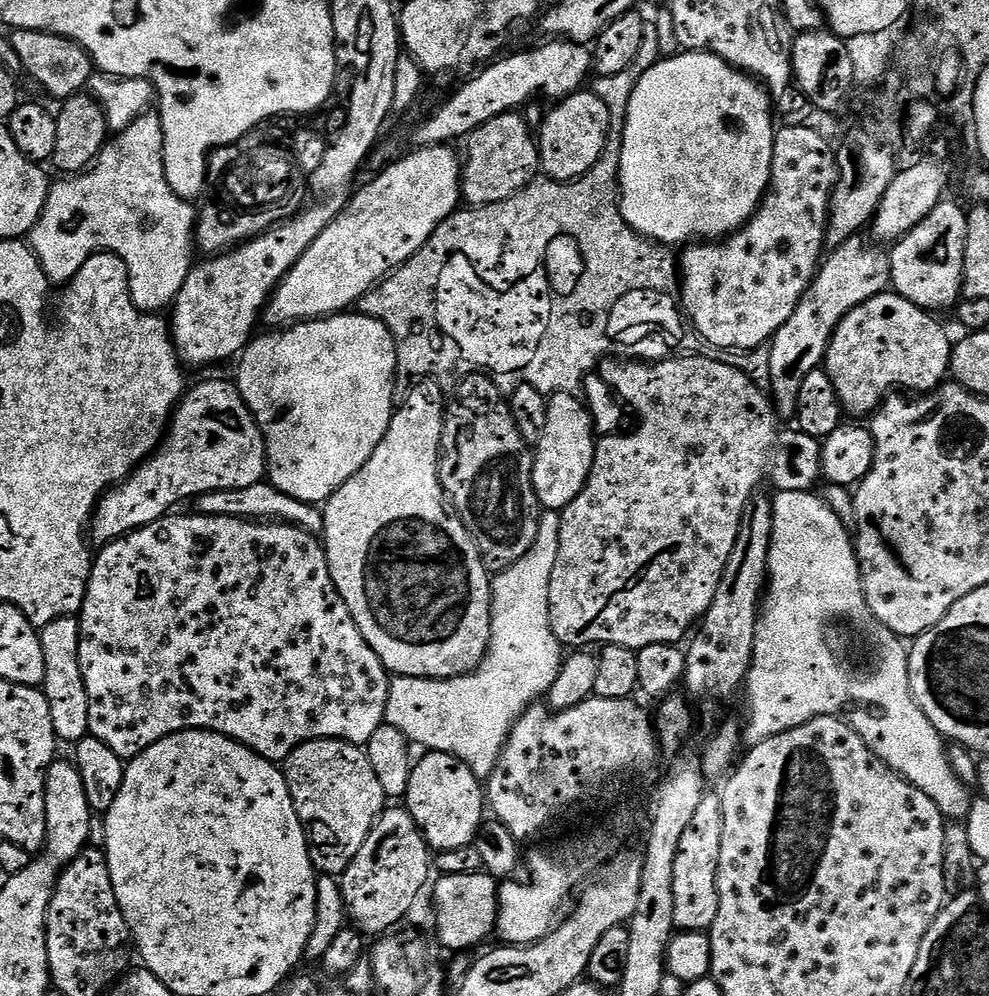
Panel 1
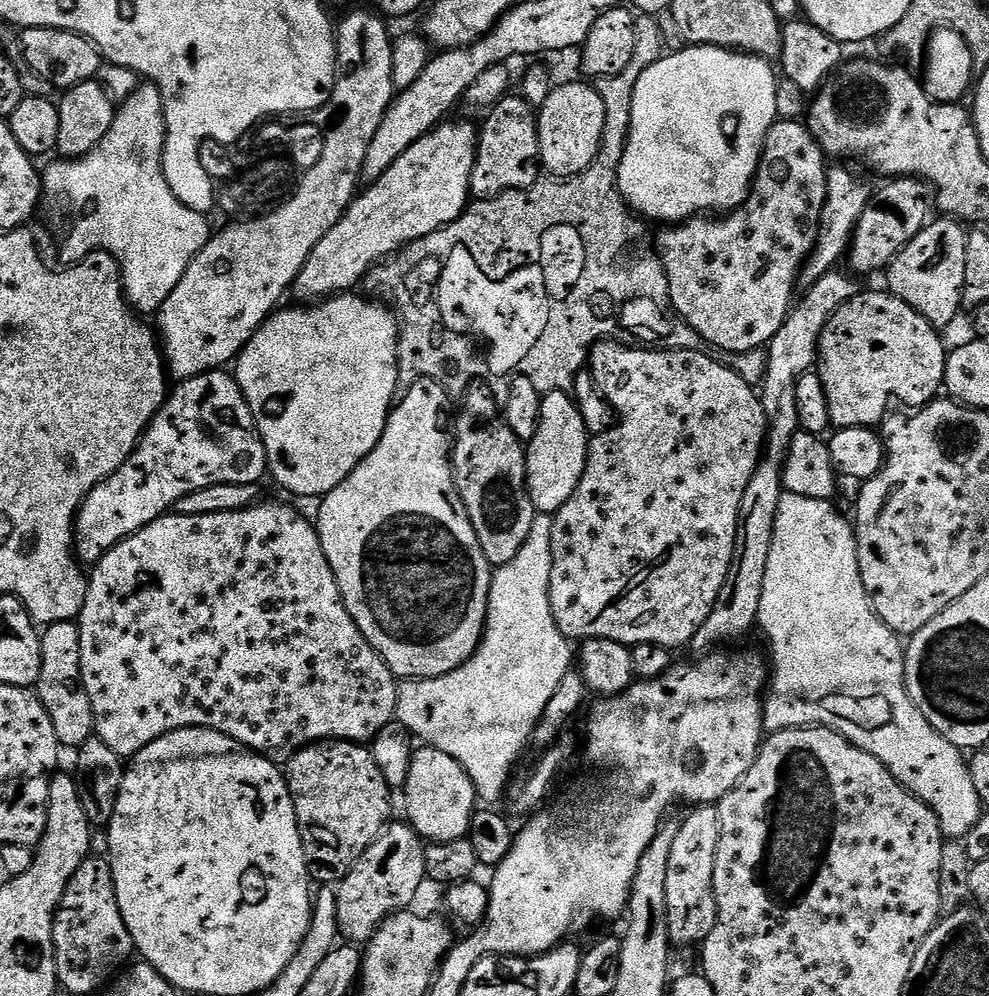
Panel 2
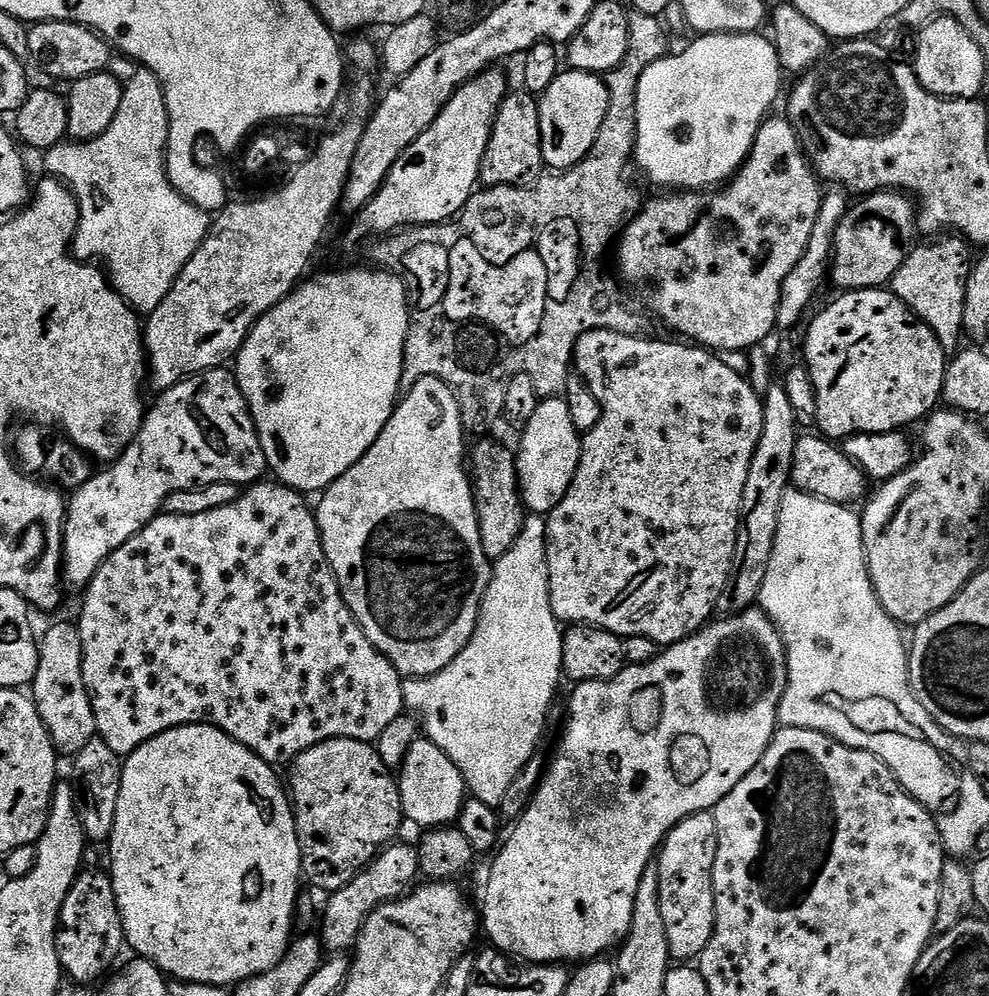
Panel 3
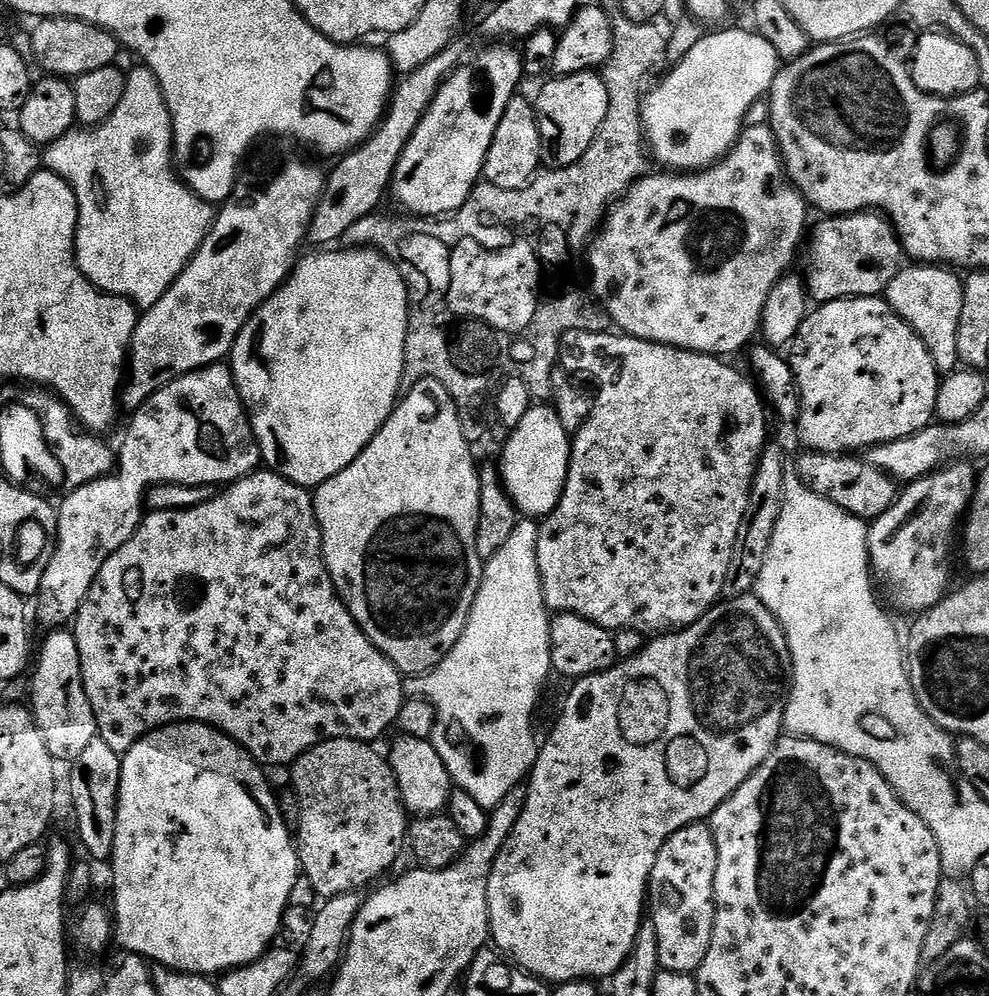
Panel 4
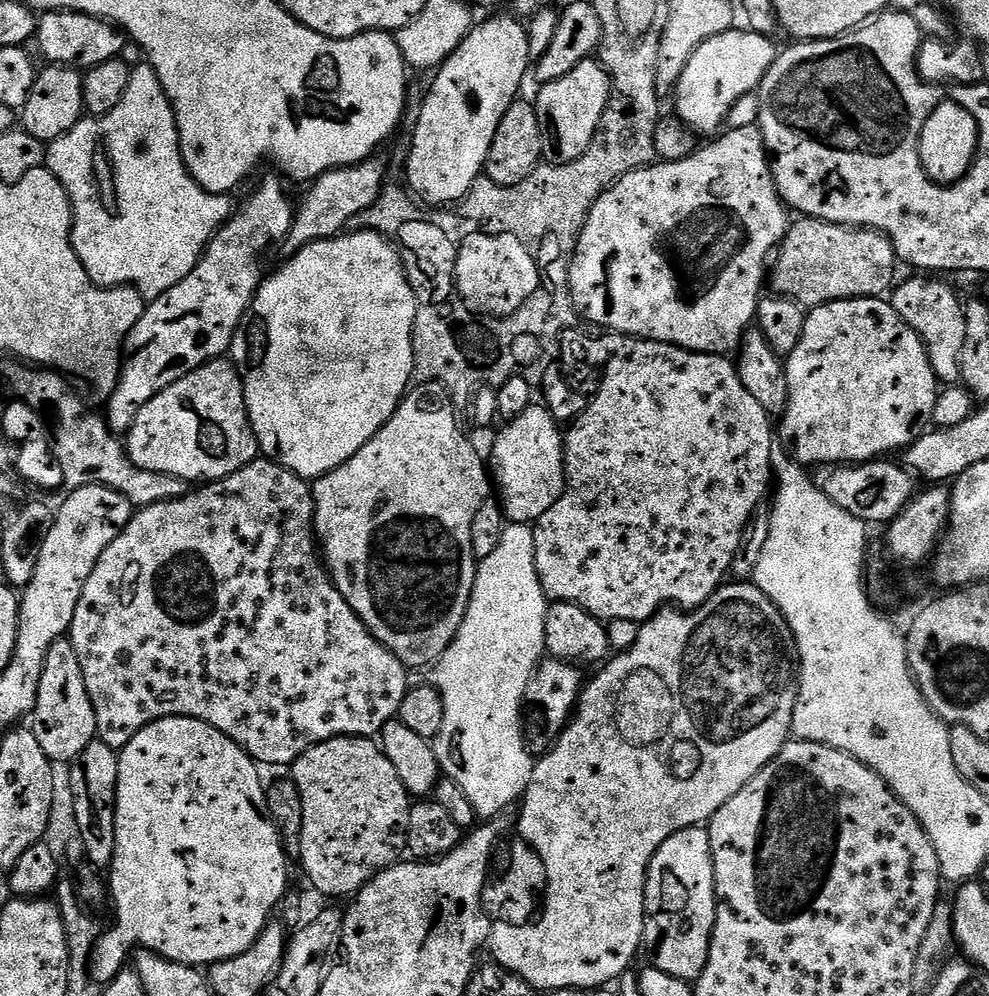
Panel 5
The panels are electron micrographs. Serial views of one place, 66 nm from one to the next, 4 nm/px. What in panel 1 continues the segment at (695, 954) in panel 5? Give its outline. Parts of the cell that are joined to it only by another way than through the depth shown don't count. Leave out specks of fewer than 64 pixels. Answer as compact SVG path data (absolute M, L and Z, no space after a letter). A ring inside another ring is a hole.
M716 794L705 795L704 800L694 813L682 842L678 842L678 858L674 858L674 922L680 932L707 933L714 918L718 918L718 854L722 854L722 806Z

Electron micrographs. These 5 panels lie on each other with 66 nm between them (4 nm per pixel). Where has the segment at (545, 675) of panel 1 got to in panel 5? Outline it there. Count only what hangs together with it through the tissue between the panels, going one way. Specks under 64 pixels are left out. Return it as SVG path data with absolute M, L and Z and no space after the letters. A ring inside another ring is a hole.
M509 523L498 547L477 563L474 590L470 594L470 606L466 606L466 618L462 618L462 626L458 626L454 642L450 642L448 649L430 668L430 683L438 690L444 711L442 730L434 741L440 771L447 779L462 786L462 794L470 798L470 806L480 818L491 818L513 807L523 797L532 777L534 756L528 753L524 745L520 712L522 716L526 708L524 695L528 681L546 656L544 635L549 603L534 562L532 528L527 524Z

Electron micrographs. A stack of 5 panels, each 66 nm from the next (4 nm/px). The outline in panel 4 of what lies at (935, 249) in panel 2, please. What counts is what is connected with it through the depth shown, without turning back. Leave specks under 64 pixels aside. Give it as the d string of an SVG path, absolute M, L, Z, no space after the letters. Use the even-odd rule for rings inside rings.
M916 262L911 266L913 268L901 267L894 282L890 282L886 293L888 304L920 335L922 342L930 350L930 356L934 358L937 372L941 374L955 372L961 367L958 354L958 324L962 322L962 298L964 297L964 281L961 273L951 267L939 264Z

